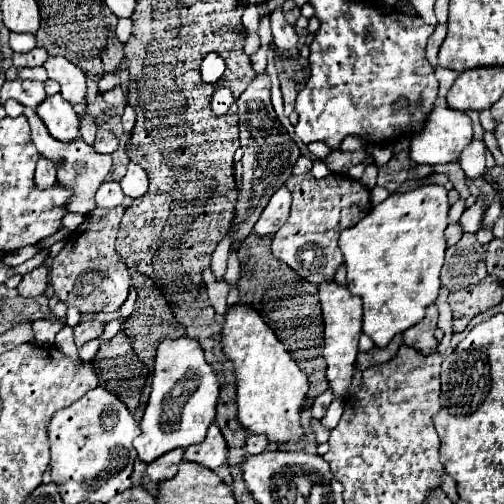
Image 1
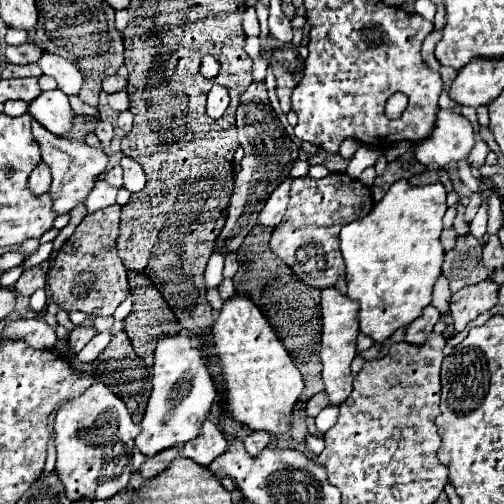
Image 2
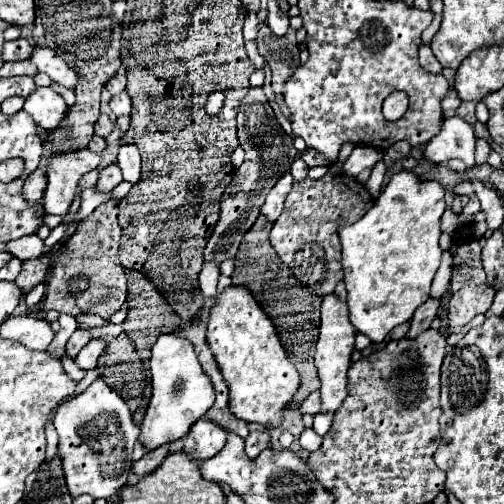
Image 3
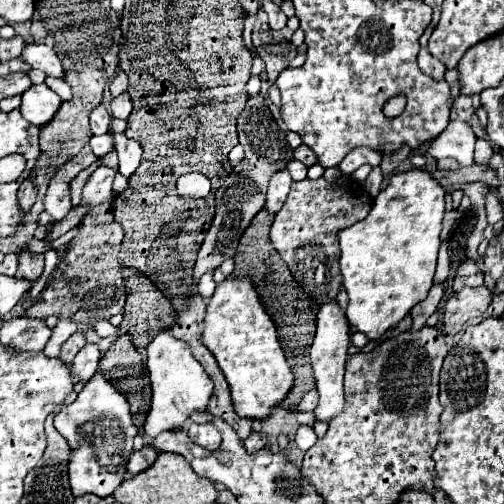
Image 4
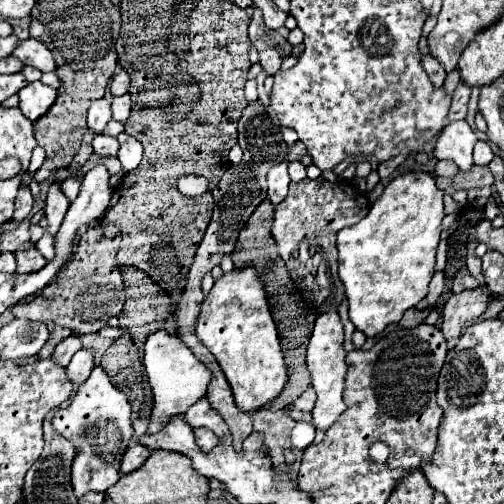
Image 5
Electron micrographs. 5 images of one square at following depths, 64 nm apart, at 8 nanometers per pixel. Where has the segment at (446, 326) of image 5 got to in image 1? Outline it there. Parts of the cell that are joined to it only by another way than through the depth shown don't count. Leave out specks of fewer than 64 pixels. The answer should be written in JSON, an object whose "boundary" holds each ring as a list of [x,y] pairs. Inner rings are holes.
{"boundary":[[[486,276],[474,286],[466,286],[458,292],[450,292],[448,302],[454,314],[454,332],[462,332],[470,320],[500,304],[502,300],[502,284],[494,276]]]}

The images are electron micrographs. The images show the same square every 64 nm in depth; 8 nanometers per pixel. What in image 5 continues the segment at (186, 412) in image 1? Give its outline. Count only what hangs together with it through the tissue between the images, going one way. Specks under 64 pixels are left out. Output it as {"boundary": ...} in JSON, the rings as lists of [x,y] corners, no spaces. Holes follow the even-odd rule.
{"boundary":[[[158,330],[148,336],[144,344],[144,366],[154,392],[154,408],[148,432],[156,432],[156,428],[160,428],[160,424],[164,424],[168,416],[184,414],[188,406],[192,406],[206,394],[206,386],[210,382],[208,368],[192,354],[192,350],[180,338],[168,334],[166,330]]]}

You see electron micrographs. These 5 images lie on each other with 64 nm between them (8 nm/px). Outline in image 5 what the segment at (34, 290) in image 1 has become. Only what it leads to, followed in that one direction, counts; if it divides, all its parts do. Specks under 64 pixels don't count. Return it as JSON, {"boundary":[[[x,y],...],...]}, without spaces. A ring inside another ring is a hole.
{"boundary":[[[24,242],[14,254],[18,262],[18,272],[36,272],[46,264],[46,258],[34,248],[32,242]]]}

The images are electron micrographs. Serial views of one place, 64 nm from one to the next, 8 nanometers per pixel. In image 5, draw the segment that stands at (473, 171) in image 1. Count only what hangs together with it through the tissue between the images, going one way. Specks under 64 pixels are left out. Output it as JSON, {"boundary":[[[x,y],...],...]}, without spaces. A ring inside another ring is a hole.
{"boundary":[[[480,140],[480,142],[474,146],[474,164],[478,164],[478,166],[488,166],[492,158],[494,158],[494,152],[492,152],[490,144]]]}

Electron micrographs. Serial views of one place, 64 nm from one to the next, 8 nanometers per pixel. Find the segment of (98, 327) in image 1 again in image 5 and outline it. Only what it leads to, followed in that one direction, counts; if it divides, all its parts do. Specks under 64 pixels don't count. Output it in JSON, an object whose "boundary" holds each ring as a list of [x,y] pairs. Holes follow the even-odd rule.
{"boundary":[[[68,336],[68,338],[64,338],[56,348],[54,348],[54,352],[52,352],[52,362],[56,362],[58,366],[66,366],[68,362],[70,362],[70,358],[78,352],[82,348],[82,342],[80,342],[80,338],[78,336]]]}

